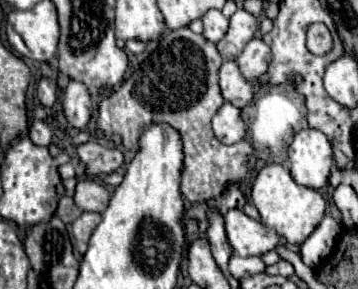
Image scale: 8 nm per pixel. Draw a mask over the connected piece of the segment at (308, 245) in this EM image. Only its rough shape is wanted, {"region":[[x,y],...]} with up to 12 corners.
{"region":[[330,215],[300,247],[302,261],[316,269],[342,231]]}

